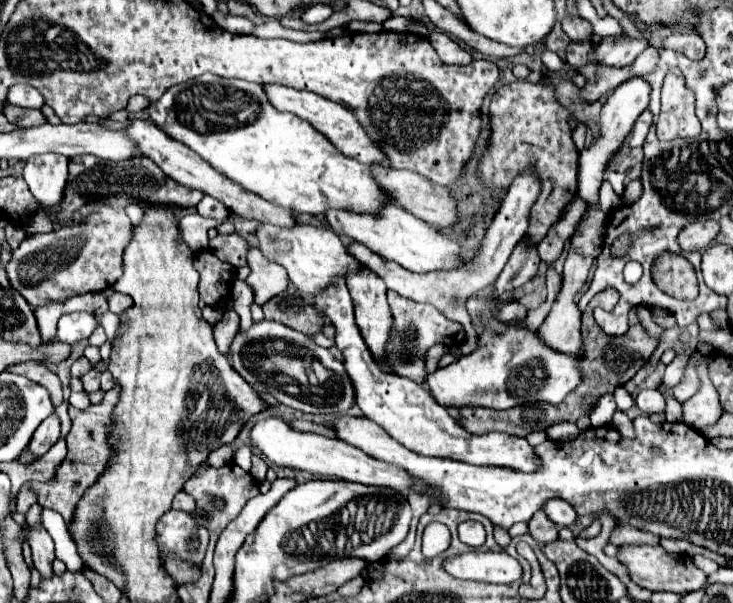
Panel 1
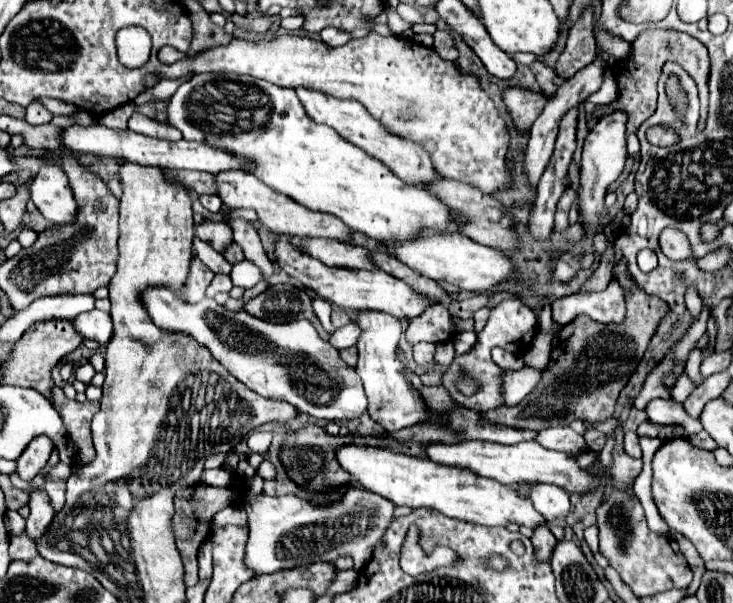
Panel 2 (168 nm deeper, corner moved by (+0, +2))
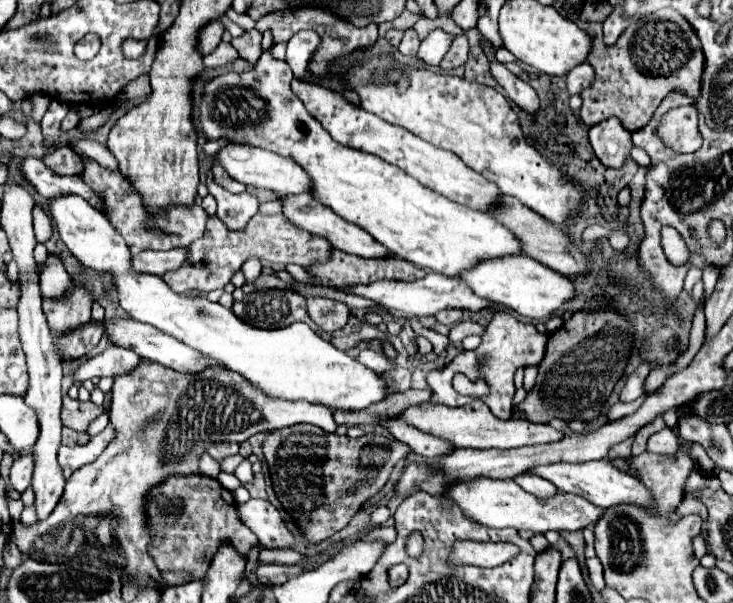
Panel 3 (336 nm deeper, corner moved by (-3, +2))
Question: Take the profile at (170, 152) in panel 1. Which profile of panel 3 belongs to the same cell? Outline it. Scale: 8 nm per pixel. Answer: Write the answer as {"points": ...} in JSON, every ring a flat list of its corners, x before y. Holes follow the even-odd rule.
{"points":[[310,194,280,196,280,200,284,202,284,216,288,220,292,220,292,224,298,224,298,228,306,228,308,232,314,232,314,234,326,238,334,248,340,248,340,250,344,250,348,254,356,254,360,258,392,258,394,256,386,246,376,242,366,230,362,230,356,224,340,218,332,208,316,202]]}

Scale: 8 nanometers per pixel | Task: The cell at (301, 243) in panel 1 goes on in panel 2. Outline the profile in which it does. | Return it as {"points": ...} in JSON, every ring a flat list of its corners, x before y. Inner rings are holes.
{"points":[[277,236,275,240,275,258,277,264,297,282,303,282,305,288,313,290,319,298,339,306,339,308,349,308,349,310,363,310,363,308,373,308,373,310,383,310,387,314,399,316,399,318,409,318,409,316,417,316,419,312,423,312,423,308,431,306,433,300,427,300,419,294,415,294,405,282,397,280,395,276,375,270,351,270,351,268,341,268,341,266,327,266,321,260,305,254,303,250,295,248,291,244,291,236]]}

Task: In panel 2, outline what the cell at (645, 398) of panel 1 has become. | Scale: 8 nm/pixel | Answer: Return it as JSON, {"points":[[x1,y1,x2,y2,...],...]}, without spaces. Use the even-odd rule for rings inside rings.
{"points":[[655,398,645,406,647,418,651,422,659,422,659,424,681,424,685,428,687,434,695,434,701,432,701,424,695,418,689,418,683,410,683,406,679,402,673,400,665,400,665,398]]}

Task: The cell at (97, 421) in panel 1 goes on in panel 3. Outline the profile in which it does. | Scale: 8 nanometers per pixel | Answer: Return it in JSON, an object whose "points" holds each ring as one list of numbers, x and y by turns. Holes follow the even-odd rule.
{"points":[[66,396,62,402,62,426,76,432,84,432,98,414,102,414,102,406,96,406,92,402,72,400,70,396]]}

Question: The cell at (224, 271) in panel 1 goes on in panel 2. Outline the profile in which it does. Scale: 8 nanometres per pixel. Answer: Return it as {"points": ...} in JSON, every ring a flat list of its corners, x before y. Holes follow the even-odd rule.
{"points":[[193,256,191,260,191,272,189,272,189,280,187,280,187,288,183,292,185,300,188,303,196,303,203,300,207,286,213,280,213,272,199,260,199,256]]}

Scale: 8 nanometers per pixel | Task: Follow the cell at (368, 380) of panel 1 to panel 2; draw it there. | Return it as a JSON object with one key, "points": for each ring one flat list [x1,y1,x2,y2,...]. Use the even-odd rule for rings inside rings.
{"points":[[475,440,475,442,457,442,457,444,429,442,429,444,421,444,421,446,425,448,427,458,431,458,433,462,467,468,467,470,471,470,471,472,475,472,479,476,493,478,493,480,497,480,501,484,547,482,547,484,561,486,567,492,575,492,575,494,589,492,591,488,597,486,597,480,593,480,587,470,579,468,575,464,573,456,569,456,565,452,547,450,547,448,543,448,543,446,535,444,535,442,519,442,519,444,513,444,513,446,507,446,507,444]]}

